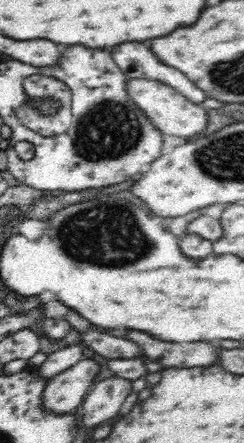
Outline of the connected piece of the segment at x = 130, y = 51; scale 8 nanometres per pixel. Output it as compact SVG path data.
M125 44L113 50L114 60L127 77L143 77L169 83L177 92L187 97L193 104L201 105L207 100L207 93L193 83L180 70L164 64L145 44Z

